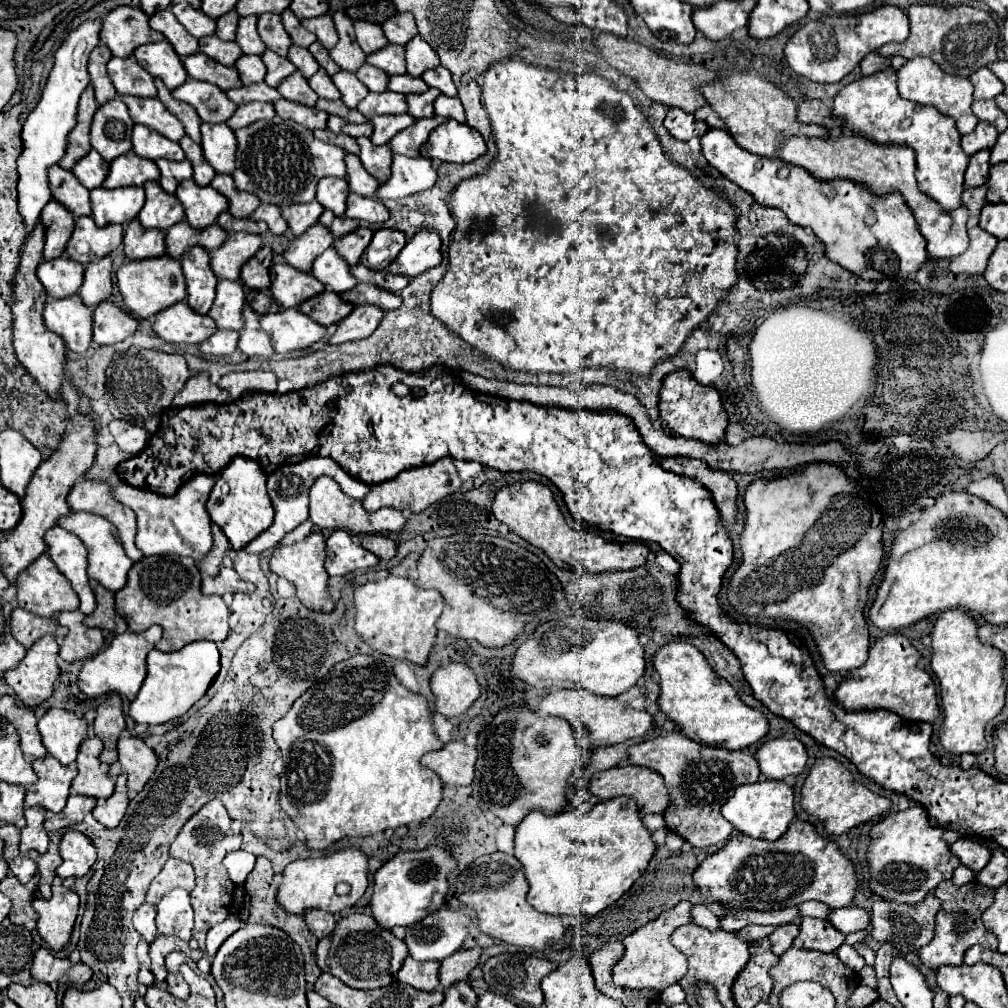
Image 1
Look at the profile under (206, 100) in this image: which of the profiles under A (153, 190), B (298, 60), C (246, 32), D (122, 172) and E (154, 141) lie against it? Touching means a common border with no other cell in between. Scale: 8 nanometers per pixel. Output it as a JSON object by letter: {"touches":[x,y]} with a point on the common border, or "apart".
{"A":"apart","B":"apart","C":"apart","D":"apart","E":"apart"}

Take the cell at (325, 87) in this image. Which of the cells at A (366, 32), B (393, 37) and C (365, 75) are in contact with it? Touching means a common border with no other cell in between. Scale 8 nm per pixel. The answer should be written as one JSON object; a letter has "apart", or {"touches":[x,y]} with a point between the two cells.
{"A":"apart","B":"apart","C":"apart"}

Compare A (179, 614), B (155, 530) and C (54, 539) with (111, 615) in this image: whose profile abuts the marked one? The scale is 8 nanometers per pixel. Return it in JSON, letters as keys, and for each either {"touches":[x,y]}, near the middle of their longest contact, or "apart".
{"A":{"touches":[119,613]},"B":"apart","C":{"touches":[94,597]}}

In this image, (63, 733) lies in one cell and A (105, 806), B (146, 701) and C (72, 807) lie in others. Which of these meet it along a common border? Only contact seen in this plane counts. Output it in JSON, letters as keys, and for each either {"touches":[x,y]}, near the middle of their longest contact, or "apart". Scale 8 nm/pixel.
{"A":"apart","B":"apart","C":"apart"}

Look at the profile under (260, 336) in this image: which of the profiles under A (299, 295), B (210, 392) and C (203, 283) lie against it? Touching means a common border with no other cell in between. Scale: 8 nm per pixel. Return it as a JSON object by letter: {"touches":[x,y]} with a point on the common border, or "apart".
{"A":"apart","B":"apart","C":"apart"}

